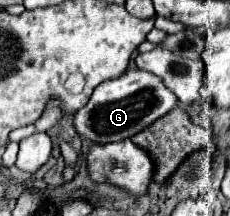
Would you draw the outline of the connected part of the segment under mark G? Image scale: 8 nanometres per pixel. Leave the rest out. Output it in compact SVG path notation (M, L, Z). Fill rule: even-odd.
M130 68L118 78L110 78L102 82L90 102L74 114L74 130L92 142L104 144L104 142L120 142L126 138L132 138L134 134L142 132L146 126L150 126L154 120L158 120L162 114L170 112L176 106L176 98L162 80L150 72Z

